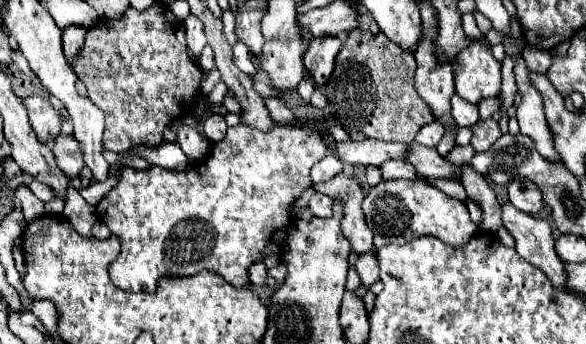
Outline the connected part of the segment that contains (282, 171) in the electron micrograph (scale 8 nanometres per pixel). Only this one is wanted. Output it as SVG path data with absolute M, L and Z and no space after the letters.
M238 124L234 128L228 128L226 132L226 138L222 142L216 144L216 150L212 150L212 154L208 156L208 160L202 160L198 162L196 166L192 166L190 170L166 170L166 168L160 168L160 166L154 166L152 170L148 172L138 172L138 170L132 170L132 168L124 168L122 170L122 178L118 182L118 186L106 194L100 204L96 206L96 216L100 222L104 222L110 232L120 240L120 254L116 256L116 260L108 266L108 274L110 274L110 280L116 288L120 290L130 290L130 292L150 292L154 294L156 288L158 288L158 280L168 276L168 278L182 278L182 276L194 276L198 274L200 270L210 270L210 272L216 272L220 274L228 284L236 286L236 288L244 288L250 284L250 278L248 278L248 268L256 262L262 262L266 256L270 254L280 254L284 250L284 242L286 242L286 234L288 234L288 228L292 224L292 212L290 212L290 206L292 202L312 184L310 180L310 168L322 160L324 156L328 154L328 146L322 142L320 134L314 130L312 134L306 134L306 130L302 126L280 126L276 124L272 128L272 132L260 132L252 126L246 126L246 124Z

